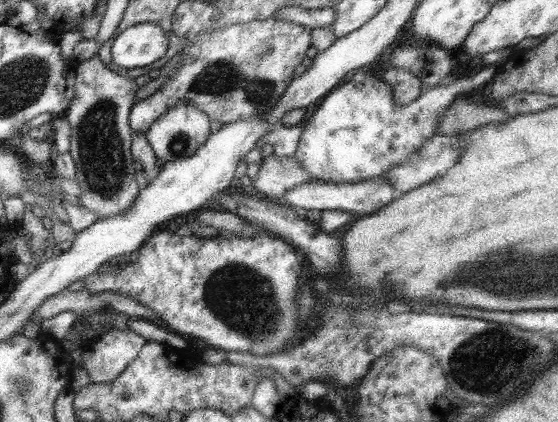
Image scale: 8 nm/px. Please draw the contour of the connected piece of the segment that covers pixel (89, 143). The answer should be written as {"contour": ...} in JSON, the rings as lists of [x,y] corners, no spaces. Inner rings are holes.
{"contour":[[[97,57],[77,63],[74,69],[75,98],[62,116],[71,128],[68,153],[77,167],[75,181],[82,190],[77,197],[80,206],[94,212],[96,221],[102,221],[127,210],[141,194],[133,165],[129,126],[138,86],[133,76],[126,78],[115,74]]]}

